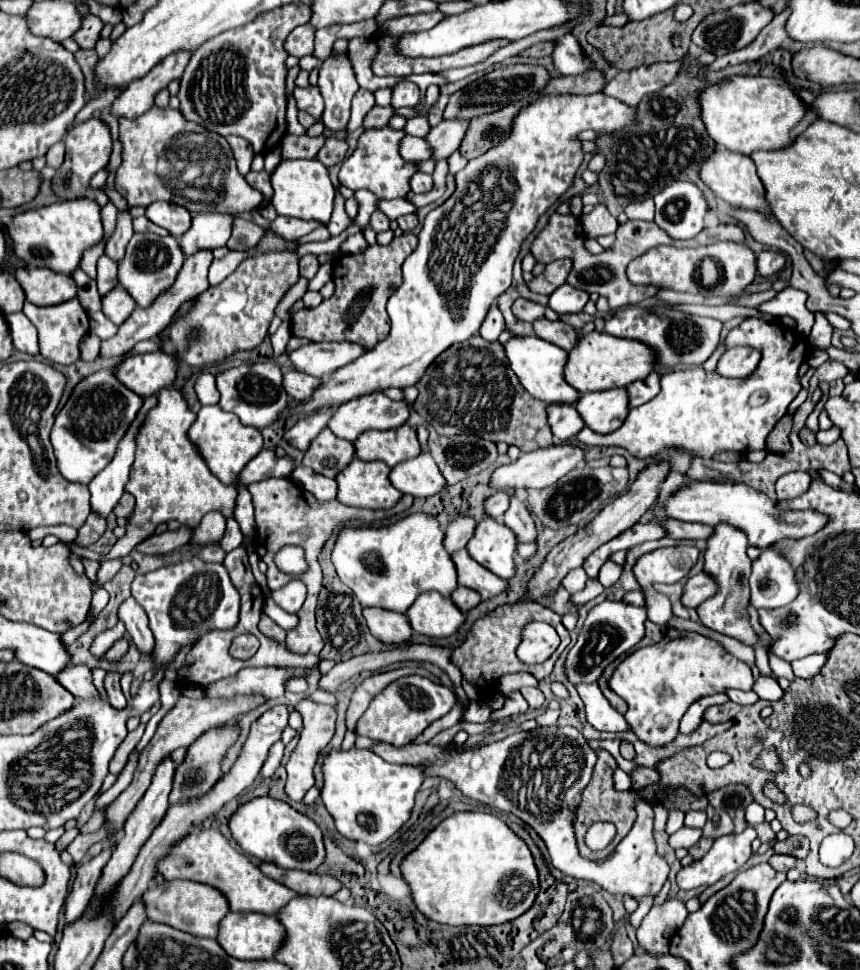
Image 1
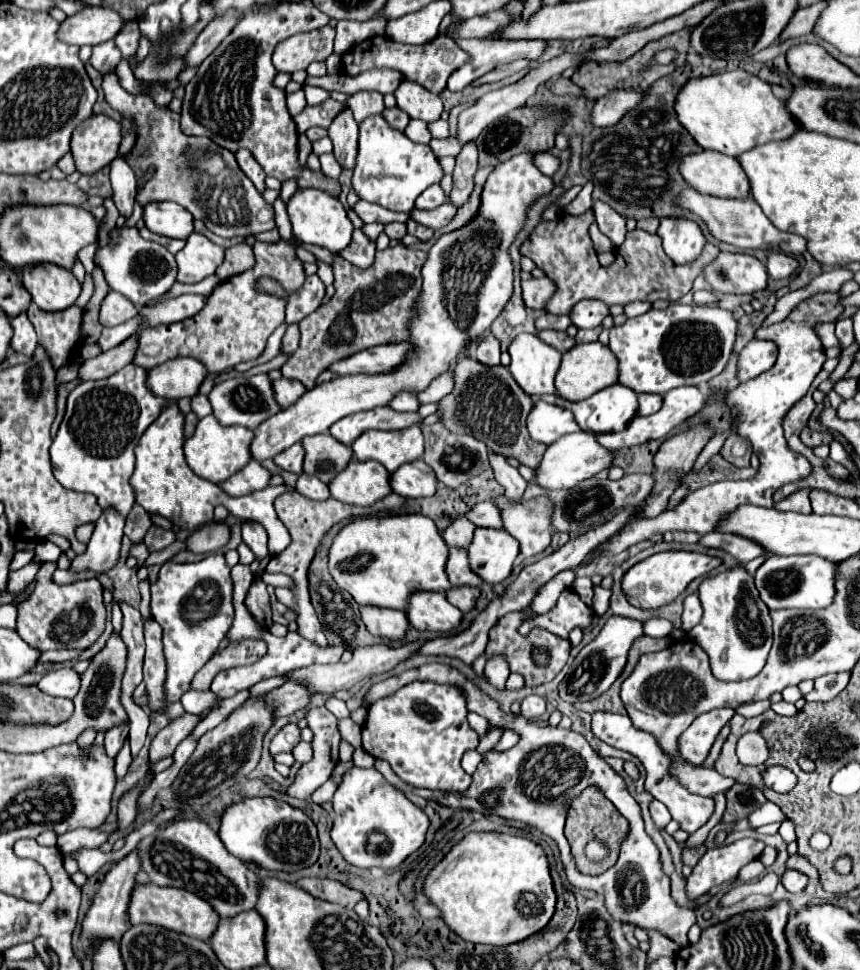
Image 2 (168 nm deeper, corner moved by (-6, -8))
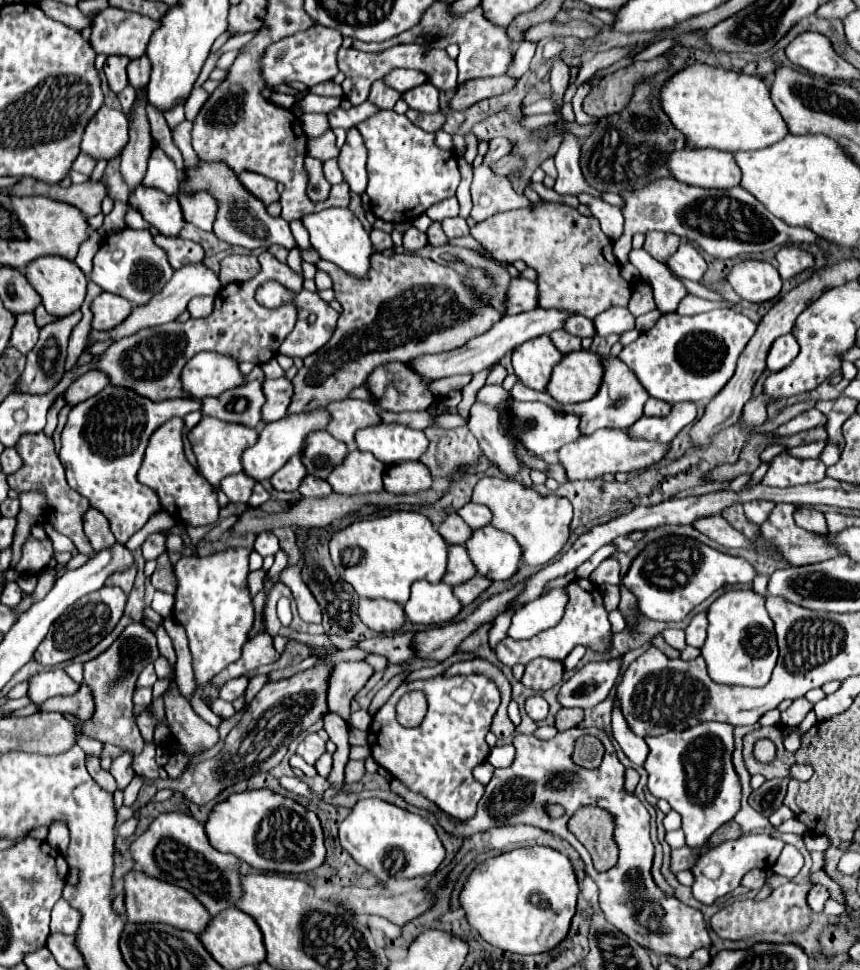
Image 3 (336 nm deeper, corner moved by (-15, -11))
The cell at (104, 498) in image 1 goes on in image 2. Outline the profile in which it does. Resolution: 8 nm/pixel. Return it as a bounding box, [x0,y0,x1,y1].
[71,508,125,572]

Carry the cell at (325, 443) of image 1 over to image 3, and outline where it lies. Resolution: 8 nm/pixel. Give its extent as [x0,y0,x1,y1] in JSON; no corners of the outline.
[302,431,348,479]

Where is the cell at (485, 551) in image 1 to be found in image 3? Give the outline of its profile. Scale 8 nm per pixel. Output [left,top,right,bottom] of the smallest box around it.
[464,525,520,581]

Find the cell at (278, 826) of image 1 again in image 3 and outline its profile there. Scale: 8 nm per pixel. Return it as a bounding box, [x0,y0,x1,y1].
[204,789,326,873]

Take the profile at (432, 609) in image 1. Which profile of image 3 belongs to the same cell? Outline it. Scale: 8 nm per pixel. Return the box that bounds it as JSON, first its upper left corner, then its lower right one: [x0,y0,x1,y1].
[404,581,462,625]

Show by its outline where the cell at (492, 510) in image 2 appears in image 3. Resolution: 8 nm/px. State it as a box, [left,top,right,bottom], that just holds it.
[456,503,492,529]

